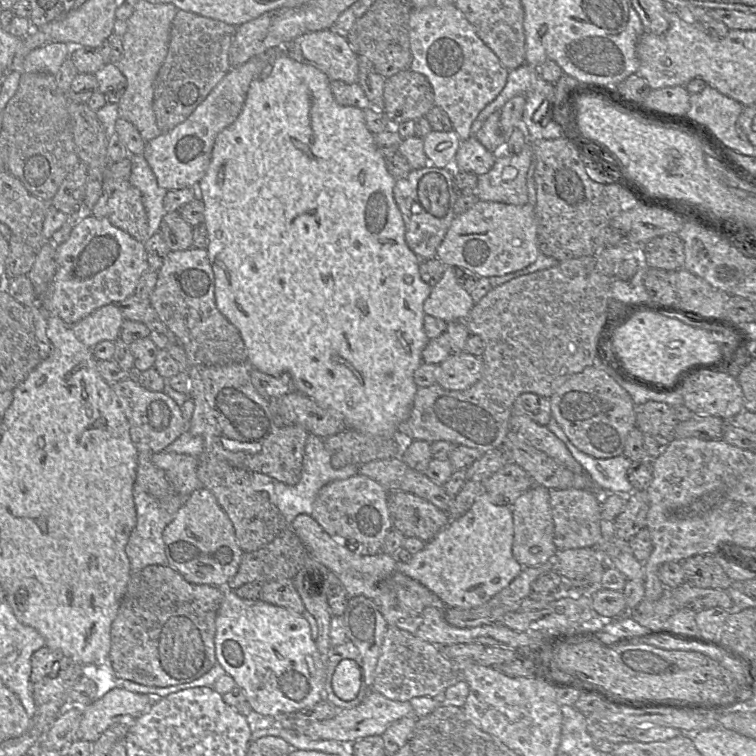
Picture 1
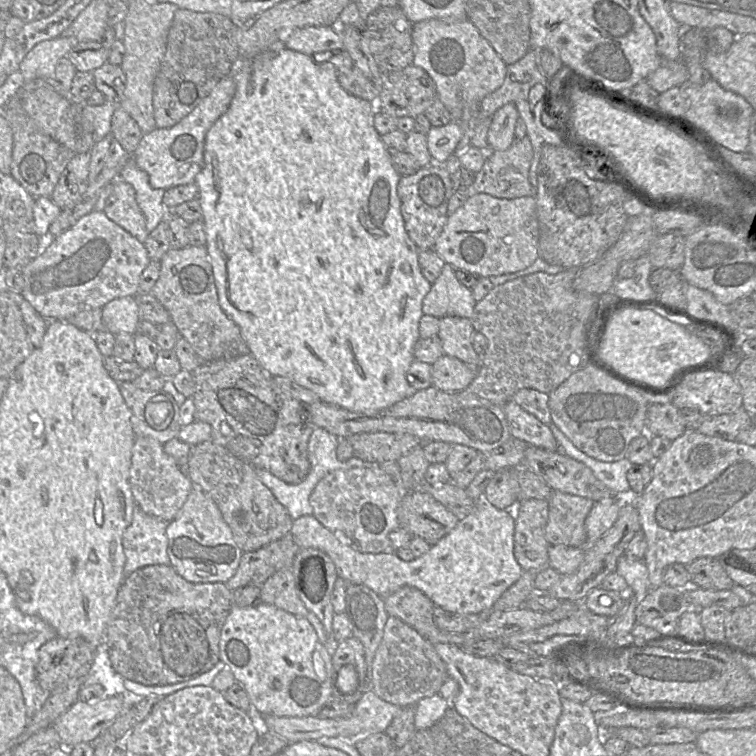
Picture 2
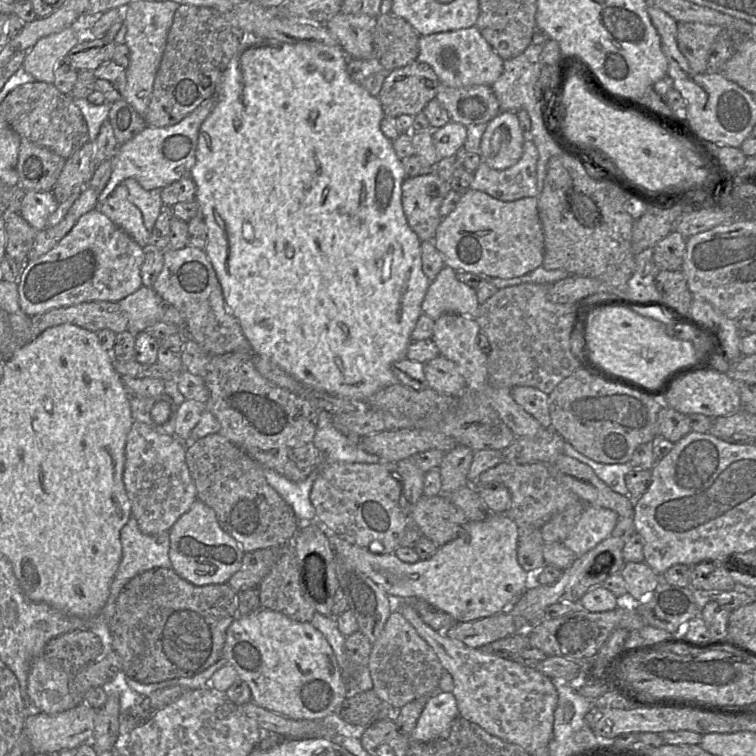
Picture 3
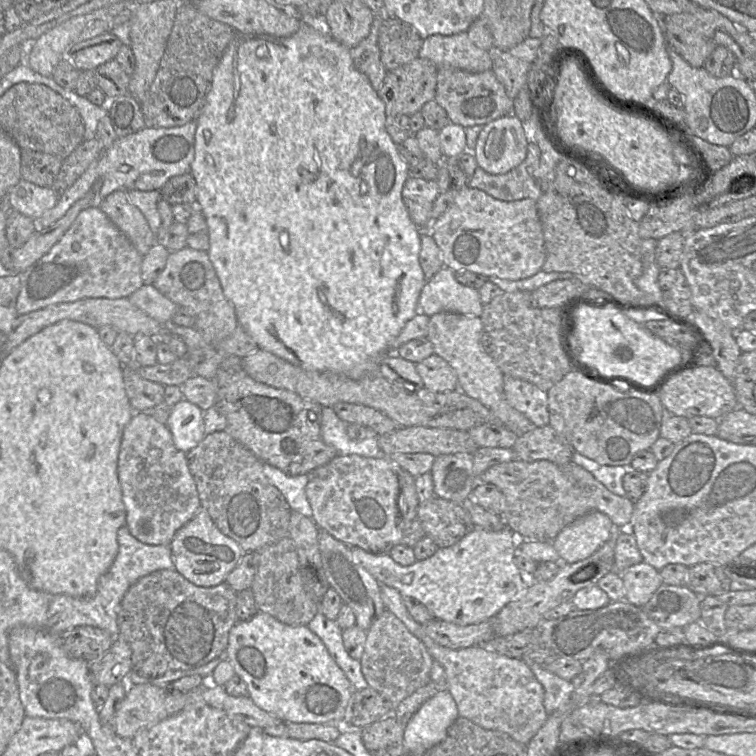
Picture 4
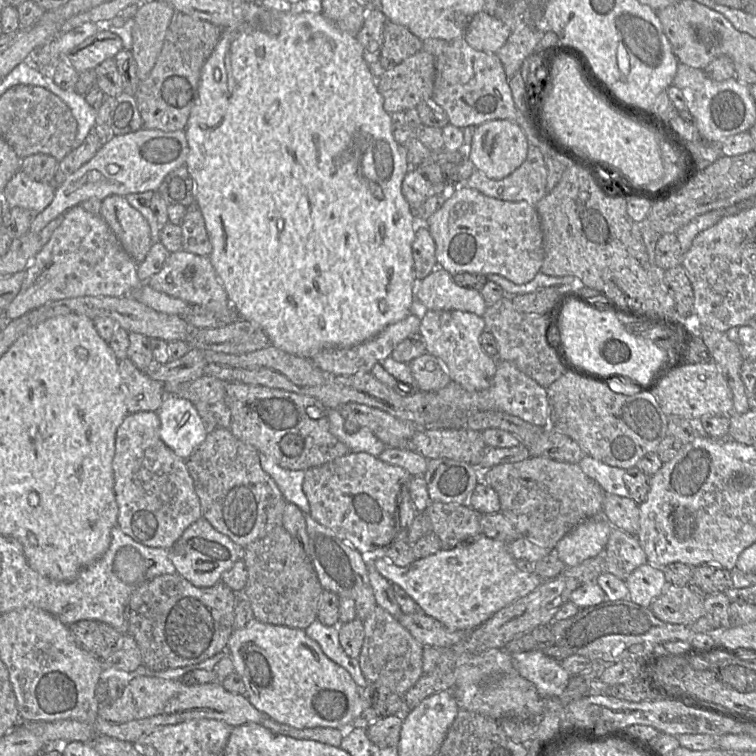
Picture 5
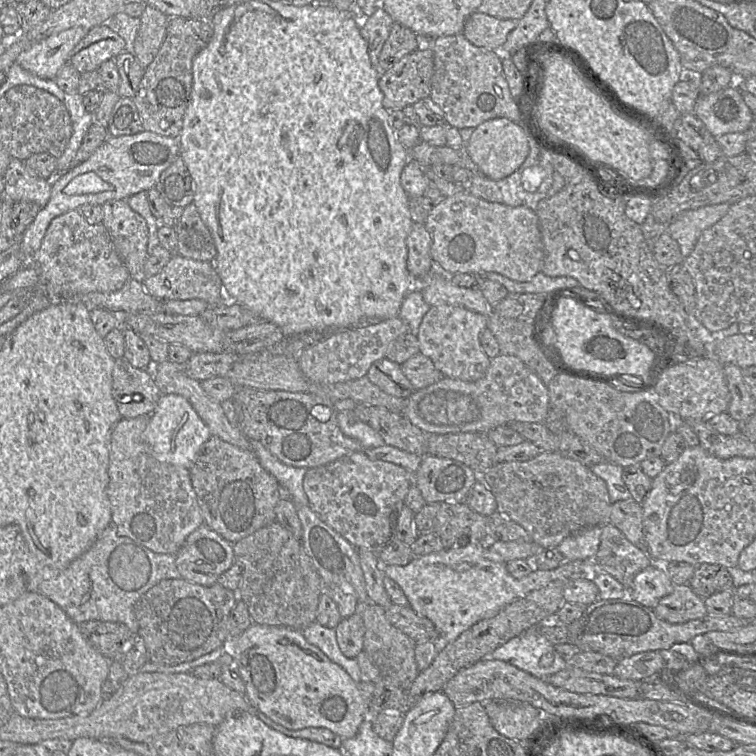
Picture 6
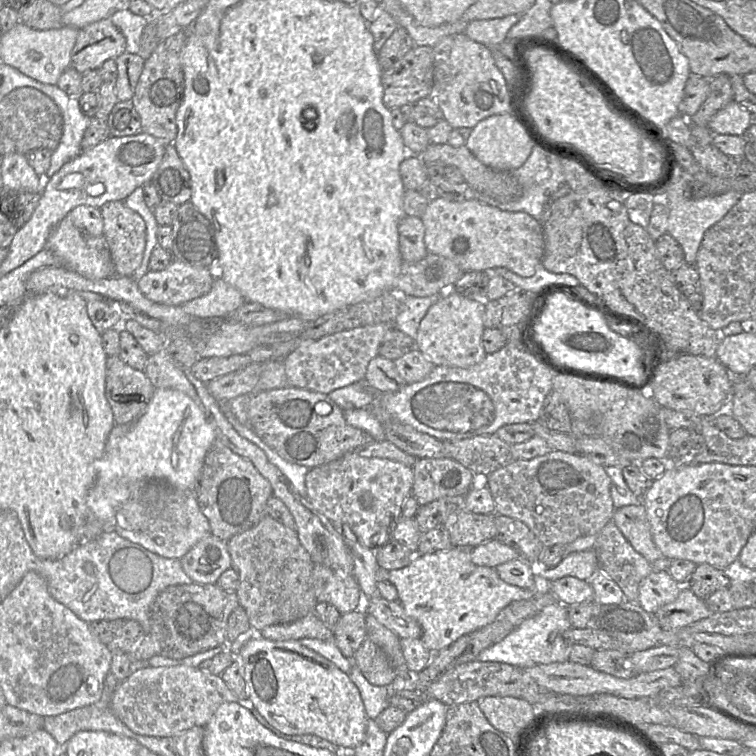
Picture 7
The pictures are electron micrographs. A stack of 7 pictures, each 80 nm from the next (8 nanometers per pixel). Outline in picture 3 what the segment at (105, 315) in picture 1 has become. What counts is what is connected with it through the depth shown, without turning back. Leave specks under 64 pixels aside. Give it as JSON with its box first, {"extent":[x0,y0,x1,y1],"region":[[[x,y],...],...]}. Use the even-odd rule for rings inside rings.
{"extent":[118,286,165,334],"region":[[[141,286],[136,292],[118,302],[128,318],[128,330],[133,334],[162,322],[165,302],[150,287]]]}

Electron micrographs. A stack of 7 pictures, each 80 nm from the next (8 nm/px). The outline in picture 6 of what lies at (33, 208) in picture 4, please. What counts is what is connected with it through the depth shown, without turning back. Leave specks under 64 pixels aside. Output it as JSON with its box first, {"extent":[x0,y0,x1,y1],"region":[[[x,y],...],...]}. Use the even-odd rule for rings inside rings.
{"extent":[3,159,51,207],"region":[[[11,159],[5,172],[3,195],[11,202],[32,201],[40,207],[47,204],[51,194],[51,180],[33,175],[25,162]]]}

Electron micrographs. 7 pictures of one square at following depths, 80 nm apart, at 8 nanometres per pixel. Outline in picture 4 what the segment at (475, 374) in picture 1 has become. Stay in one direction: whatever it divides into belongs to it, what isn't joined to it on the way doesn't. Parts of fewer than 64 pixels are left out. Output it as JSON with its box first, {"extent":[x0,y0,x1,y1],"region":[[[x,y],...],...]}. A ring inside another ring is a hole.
{"extent":[416,354,459,392],"region":[[[436,354],[416,363],[416,370],[423,380],[423,388],[433,392],[459,390],[456,371]]]}

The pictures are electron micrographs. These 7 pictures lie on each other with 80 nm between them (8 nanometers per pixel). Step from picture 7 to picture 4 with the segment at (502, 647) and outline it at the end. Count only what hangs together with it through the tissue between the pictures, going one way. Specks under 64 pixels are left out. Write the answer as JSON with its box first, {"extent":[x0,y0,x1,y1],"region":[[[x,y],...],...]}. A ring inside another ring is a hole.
{"extent":[530,665,573,715],"region":[[[531,665],[530,668],[544,688],[543,705],[548,715],[569,701],[573,691],[571,681],[560,678],[541,665]]]}

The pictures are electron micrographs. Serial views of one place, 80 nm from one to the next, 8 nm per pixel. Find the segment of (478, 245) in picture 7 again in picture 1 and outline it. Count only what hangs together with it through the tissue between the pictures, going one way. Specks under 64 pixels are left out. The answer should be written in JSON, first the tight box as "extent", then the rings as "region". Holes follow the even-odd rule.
{"extent":[436,200,539,277],"region":[[[479,200],[467,211],[454,217],[445,237],[436,251],[436,257],[445,265],[459,267],[478,277],[501,276],[524,269],[539,255],[535,207],[530,203],[512,205]]]}

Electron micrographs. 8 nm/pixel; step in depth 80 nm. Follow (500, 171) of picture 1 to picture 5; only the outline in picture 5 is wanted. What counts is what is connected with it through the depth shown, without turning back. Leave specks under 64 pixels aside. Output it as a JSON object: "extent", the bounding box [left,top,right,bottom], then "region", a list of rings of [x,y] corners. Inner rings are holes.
{"extent":[459,143,547,207],"region":[[[528,143],[525,161],[513,173],[501,180],[489,179],[476,170],[459,186],[476,189],[485,196],[509,201],[526,201],[532,207],[546,195],[547,168],[539,150]]]}

